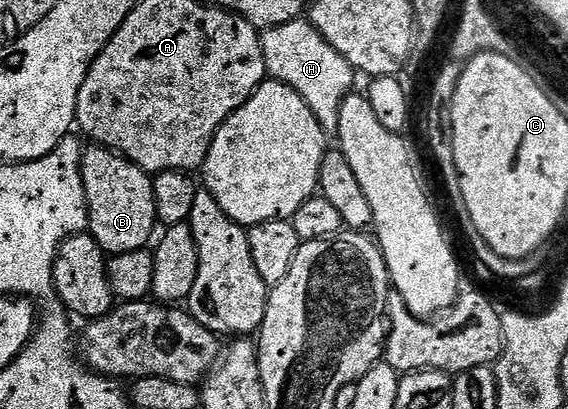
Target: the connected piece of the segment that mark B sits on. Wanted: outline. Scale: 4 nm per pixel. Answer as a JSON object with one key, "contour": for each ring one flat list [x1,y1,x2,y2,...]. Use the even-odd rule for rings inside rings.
{"contour":[[92,145,85,150,80,166,82,185,86,189,86,205,88,206,88,231,98,241,100,248,109,256,143,251,149,246,148,238,152,230,158,227,156,222,156,206,154,205,153,176,134,165,123,155,116,154,106,147]]}

